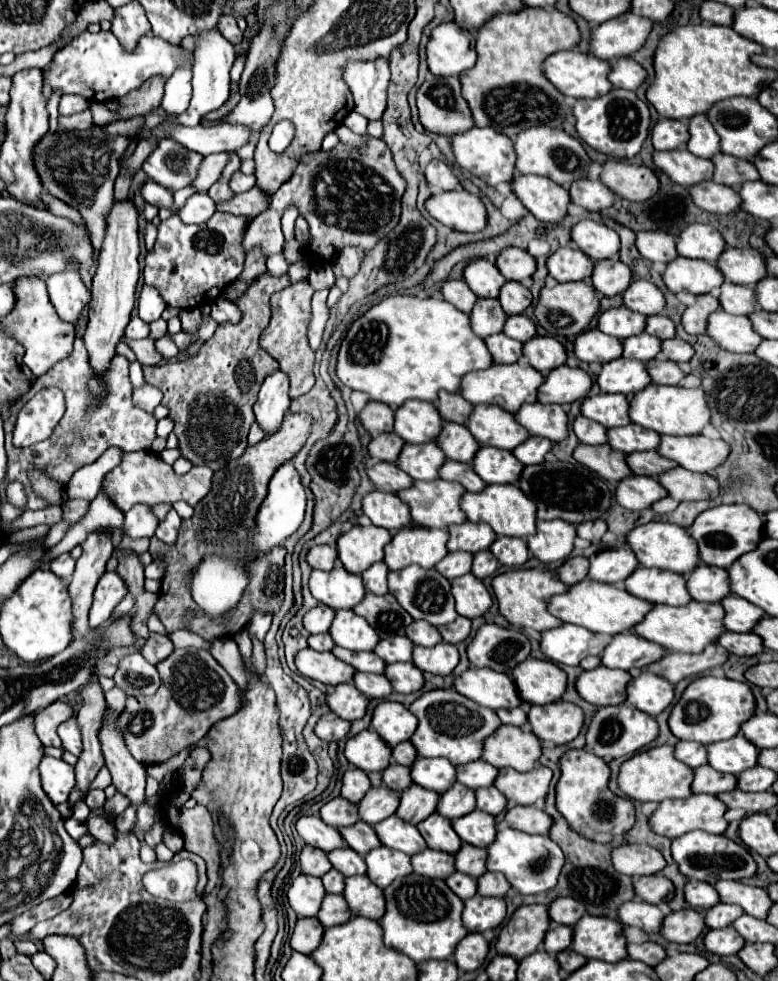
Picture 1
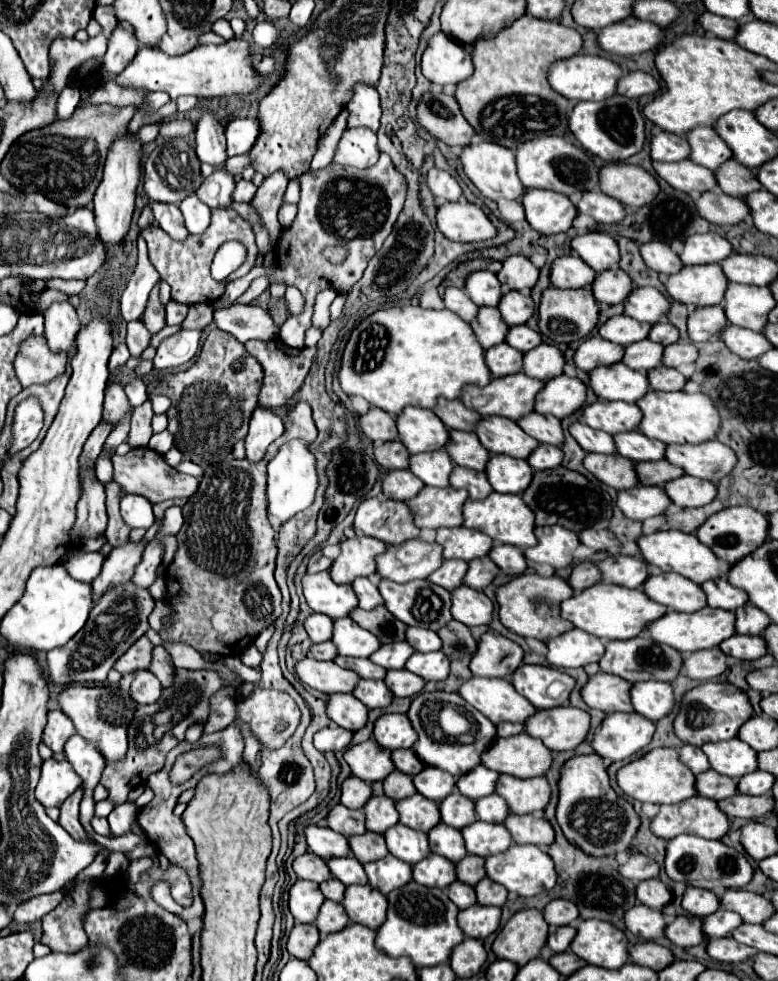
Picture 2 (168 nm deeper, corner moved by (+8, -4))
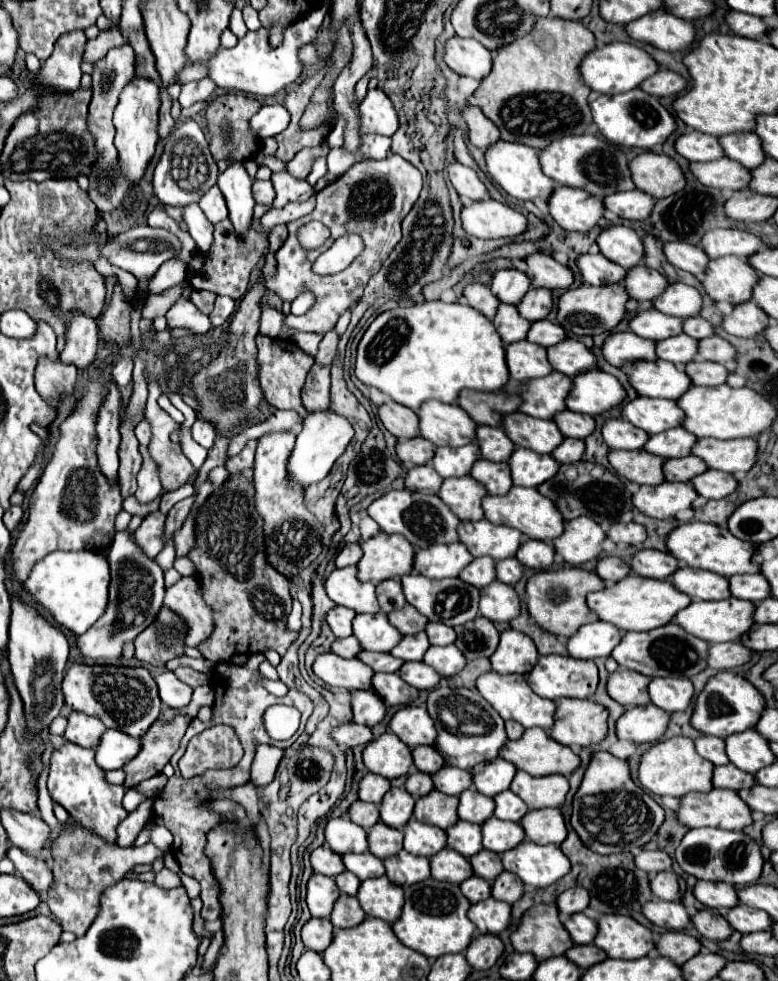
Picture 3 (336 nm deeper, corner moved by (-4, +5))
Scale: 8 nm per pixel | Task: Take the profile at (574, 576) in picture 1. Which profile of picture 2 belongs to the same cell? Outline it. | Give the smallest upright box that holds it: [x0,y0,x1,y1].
[569,562,601,592]

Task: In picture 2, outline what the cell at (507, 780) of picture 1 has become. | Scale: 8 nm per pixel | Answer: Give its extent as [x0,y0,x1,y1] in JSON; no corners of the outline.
[495,774,551,814]

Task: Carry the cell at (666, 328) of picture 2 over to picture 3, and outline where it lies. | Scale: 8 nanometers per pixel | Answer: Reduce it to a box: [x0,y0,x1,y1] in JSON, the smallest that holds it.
[683,317,713,339]

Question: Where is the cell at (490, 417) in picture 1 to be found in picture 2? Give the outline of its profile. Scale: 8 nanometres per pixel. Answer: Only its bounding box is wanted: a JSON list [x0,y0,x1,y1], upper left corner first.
[475,416,539,460]

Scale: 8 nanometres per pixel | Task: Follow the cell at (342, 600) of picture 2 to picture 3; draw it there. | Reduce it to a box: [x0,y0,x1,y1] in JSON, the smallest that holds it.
[325,567,379,613]

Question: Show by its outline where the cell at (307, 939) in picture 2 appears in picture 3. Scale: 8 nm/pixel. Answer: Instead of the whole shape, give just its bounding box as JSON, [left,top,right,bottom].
[301,919,333,953]

